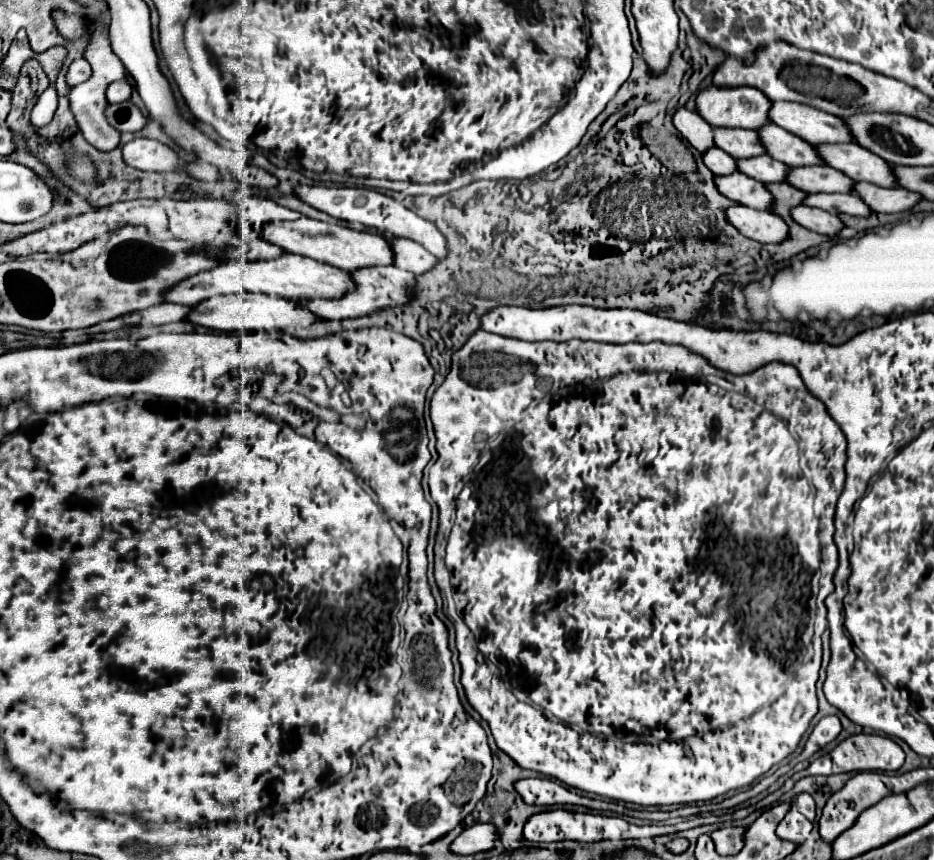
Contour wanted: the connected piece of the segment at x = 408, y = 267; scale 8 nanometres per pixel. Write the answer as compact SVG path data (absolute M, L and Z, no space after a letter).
M382 233L382 237L388 239L388 245L392 247L396 267L404 271L412 271L414 275L420 275L436 265L436 257L428 253L424 247L420 247L418 243L404 237L390 235L390 233Z

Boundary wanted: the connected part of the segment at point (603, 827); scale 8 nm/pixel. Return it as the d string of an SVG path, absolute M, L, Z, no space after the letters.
M554 809L554 811L542 811L536 813L528 819L528 823L524 825L524 839L528 841L584 841L584 843L596 843L596 841L604 841L604 839L616 839L616 841L624 841L624 839L642 839L642 837L656 837L656 835L670 835L670 833L678 833L678 831L686 831L698 825L698 817L682 821L678 825L632 825L624 819L617 816L608 815L592 815L592 813L572 813L572 811L564 811L564 809Z

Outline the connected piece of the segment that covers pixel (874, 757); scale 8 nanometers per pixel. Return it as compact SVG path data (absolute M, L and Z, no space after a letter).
M851 735L848 739L844 739L840 745L836 745L828 755L816 759L810 769L805 769L794 773L777 791L769 794L767 797L748 807L741 807L734 813L734 820L739 820L747 817L753 811L770 807L774 801L789 790L791 790L795 783L801 778L809 775L836 775L836 773L850 773L850 771L898 771L904 763L904 751L898 743L894 743L891 738L884 737L884 735Z

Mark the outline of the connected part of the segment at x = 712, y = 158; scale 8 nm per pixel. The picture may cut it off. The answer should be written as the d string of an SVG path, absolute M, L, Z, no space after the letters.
M712 147L712 151L702 153L702 161L714 175L728 175L736 171L736 159L716 147Z

